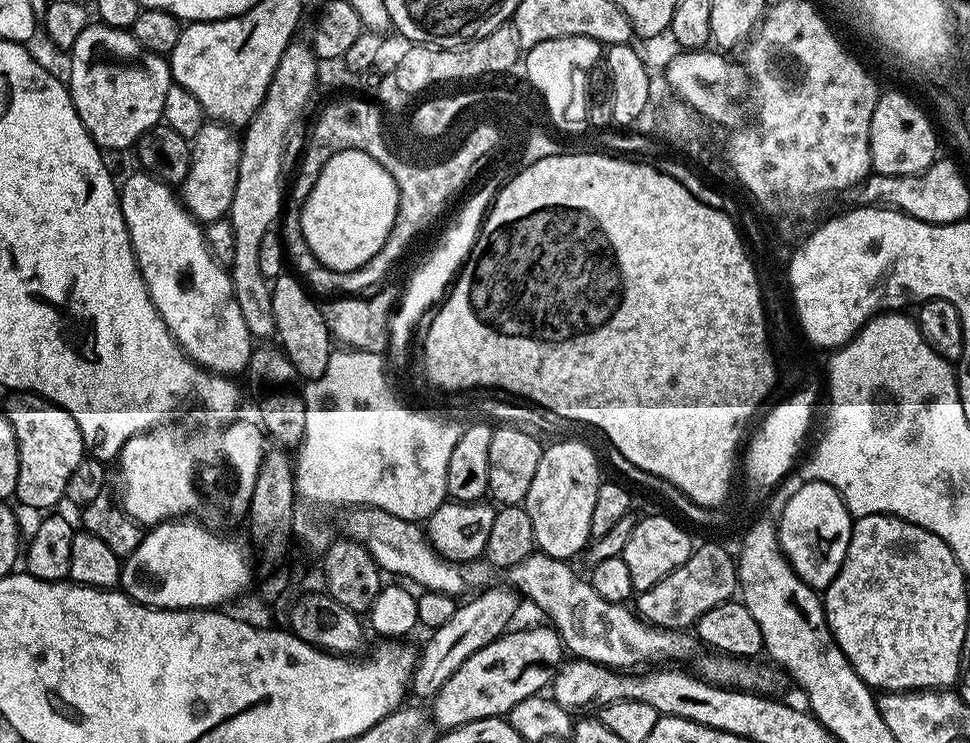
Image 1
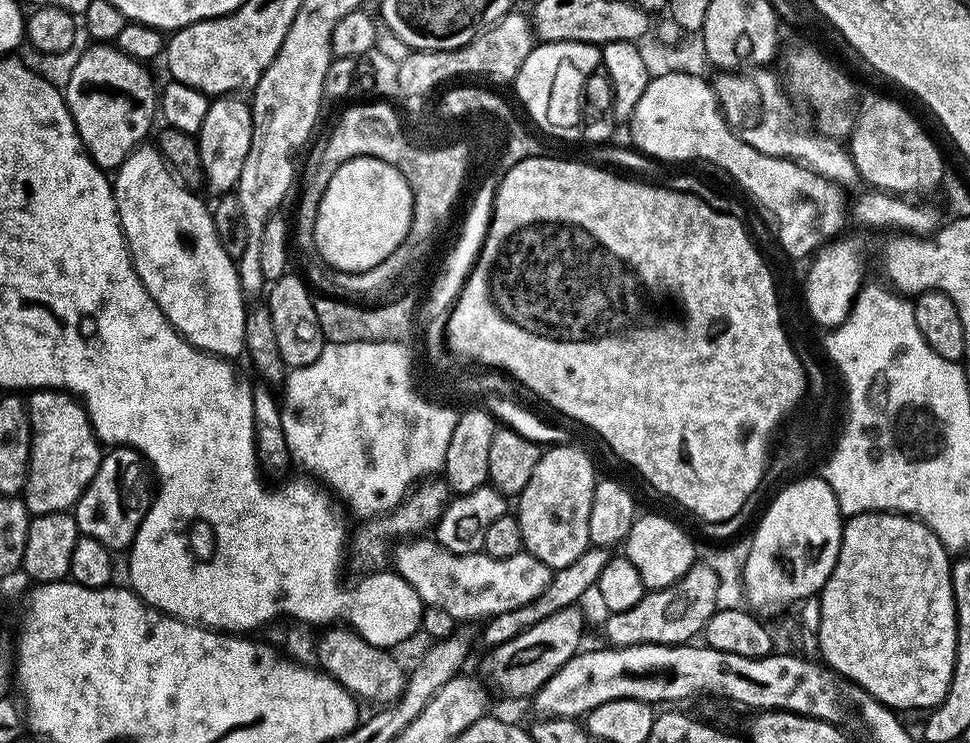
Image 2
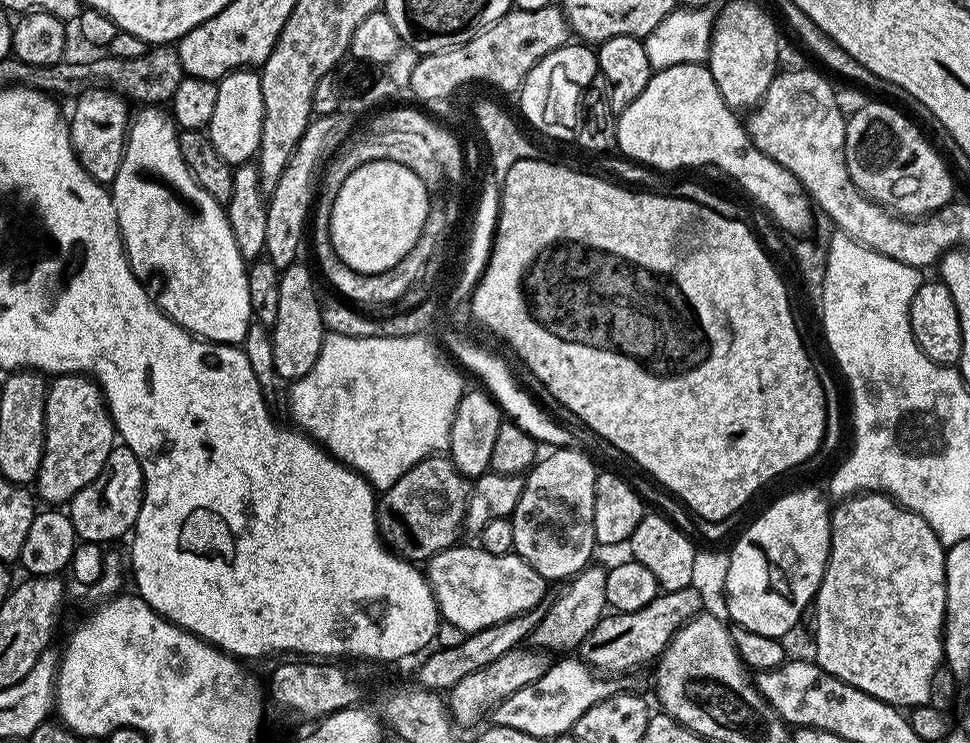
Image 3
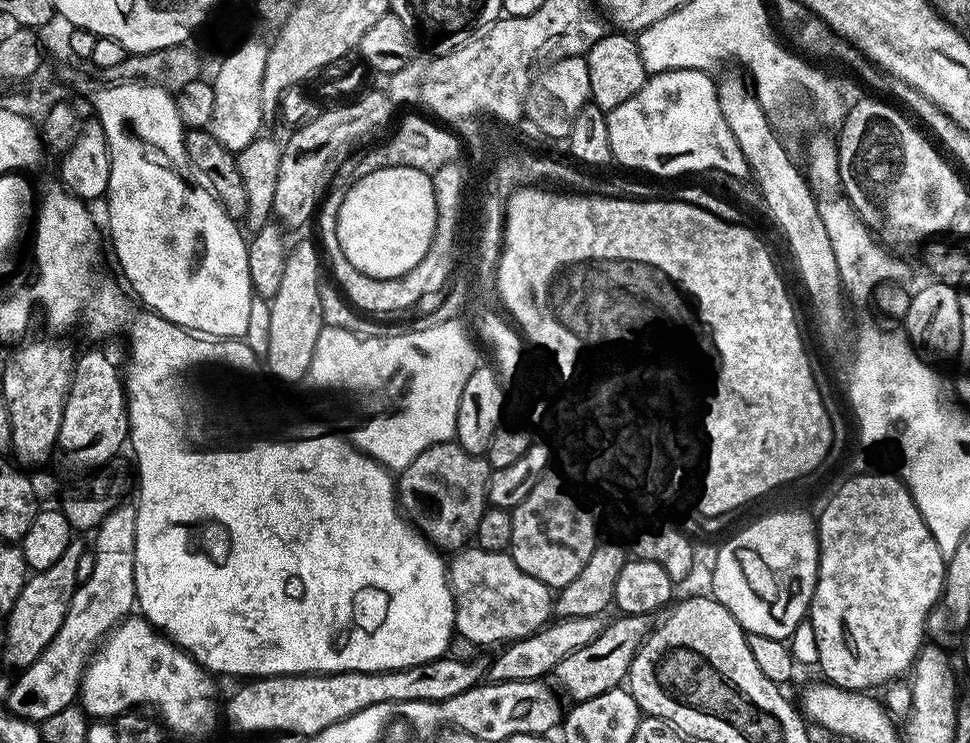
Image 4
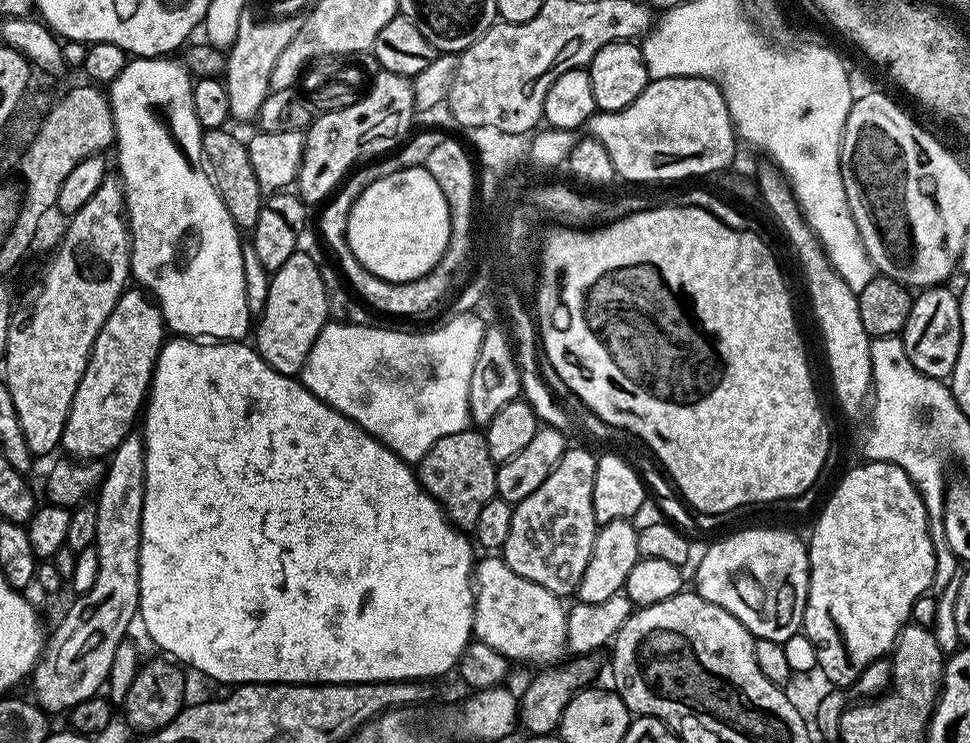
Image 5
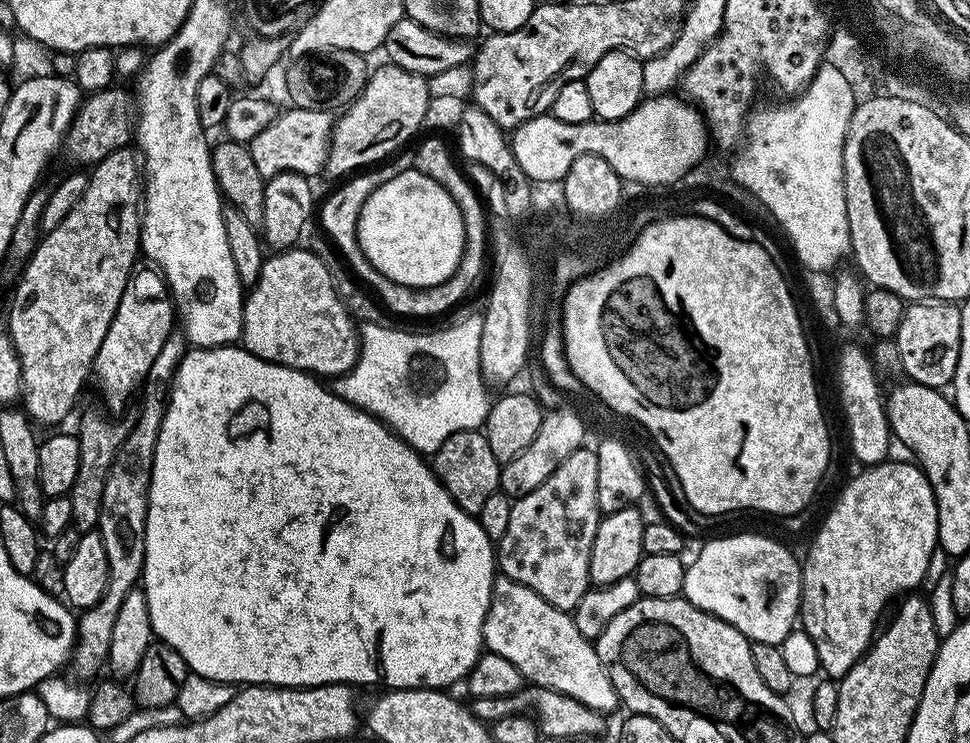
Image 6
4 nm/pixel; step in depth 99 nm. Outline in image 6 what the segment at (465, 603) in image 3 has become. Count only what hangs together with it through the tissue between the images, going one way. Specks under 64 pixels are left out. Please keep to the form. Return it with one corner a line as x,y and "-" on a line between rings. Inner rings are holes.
503,574
497,575
492,587
490,610
484,623
484,648
494,654
502,654
506,662
514,662
514,666
529,685
561,692
605,714
611,714
620,704
618,694
598,658
595,643
582,635
575,619
569,613
550,606
550,602
534,594
534,590
514,582

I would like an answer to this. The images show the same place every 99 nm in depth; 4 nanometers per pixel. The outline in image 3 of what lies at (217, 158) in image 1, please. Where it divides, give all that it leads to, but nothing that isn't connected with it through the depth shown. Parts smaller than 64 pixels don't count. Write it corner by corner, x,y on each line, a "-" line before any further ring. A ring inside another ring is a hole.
240,69
237,72
227,72
217,83
218,99
214,106
214,114
207,126
207,134
210,142
214,142
214,150
230,165
249,163
260,149
262,134
262,118
265,107
262,106
262,88
260,75
251,69

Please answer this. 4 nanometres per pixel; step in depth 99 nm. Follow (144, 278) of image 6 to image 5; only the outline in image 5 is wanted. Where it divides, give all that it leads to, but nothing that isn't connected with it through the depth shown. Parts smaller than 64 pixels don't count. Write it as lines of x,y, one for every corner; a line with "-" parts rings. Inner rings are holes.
129,287
118,298
118,302
114,306
114,310
110,314
110,318
106,318
106,322
102,326
102,330
98,334
98,338
92,347
92,353
88,359
86,370
82,374
82,378
78,382
78,390
74,390
74,398
70,406
70,414
66,418
66,426
64,427
64,439
62,441
62,448
69,457
75,458
81,462
91,462
101,458
111,457
112,451
119,446
121,442
128,436
129,432
133,431
135,422
137,423
138,417
141,415
142,409
148,399
148,389
152,387
152,372
156,369
156,359
160,353
160,347
163,346
166,339
166,325
164,316
160,312
160,308
153,301
152,297
147,292
141,290
139,287

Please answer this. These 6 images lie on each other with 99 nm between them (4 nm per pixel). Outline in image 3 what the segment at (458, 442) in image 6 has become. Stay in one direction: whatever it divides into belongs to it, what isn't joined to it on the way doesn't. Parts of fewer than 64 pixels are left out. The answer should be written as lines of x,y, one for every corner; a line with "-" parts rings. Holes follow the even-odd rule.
437,454
422,458
394,486
383,489
376,502
376,525
380,531
380,539
391,551
401,558
411,557
416,562
427,562
434,554
453,547
462,536
464,518
468,514
469,477
463,476
454,466
451,456

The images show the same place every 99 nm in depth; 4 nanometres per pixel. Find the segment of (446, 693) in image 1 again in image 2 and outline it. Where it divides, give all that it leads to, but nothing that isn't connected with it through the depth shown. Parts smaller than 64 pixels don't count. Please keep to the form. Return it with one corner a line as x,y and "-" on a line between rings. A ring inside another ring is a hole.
573,606
564,608
558,614
550,614
550,618
542,618
542,622
530,626
530,630
510,638
510,642
502,642
491,649
484,660
483,679
504,696
535,696
543,684
550,682
550,678
554,678
554,674
558,674
558,670
562,670
562,666
566,666
566,662
581,651
584,616
580,610

